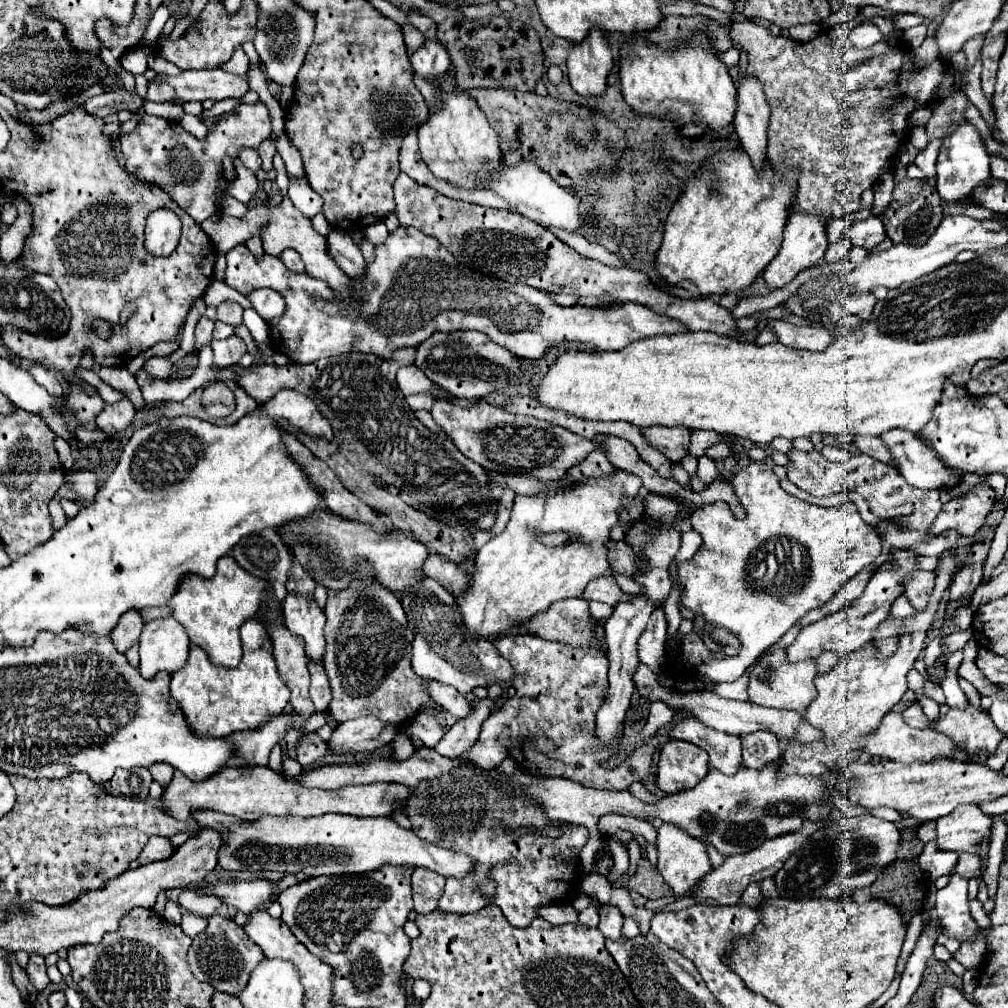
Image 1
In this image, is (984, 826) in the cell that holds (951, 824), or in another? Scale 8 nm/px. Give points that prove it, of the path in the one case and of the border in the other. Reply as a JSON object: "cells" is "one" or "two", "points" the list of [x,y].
{"cells":"one","points":[[967,824]]}

